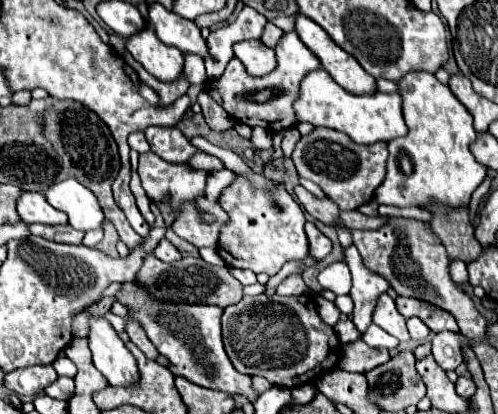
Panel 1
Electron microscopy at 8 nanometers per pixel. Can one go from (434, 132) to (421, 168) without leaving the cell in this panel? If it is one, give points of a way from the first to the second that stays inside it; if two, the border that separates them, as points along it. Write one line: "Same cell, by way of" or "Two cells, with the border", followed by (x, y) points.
Same cell, by way of (429, 167)

